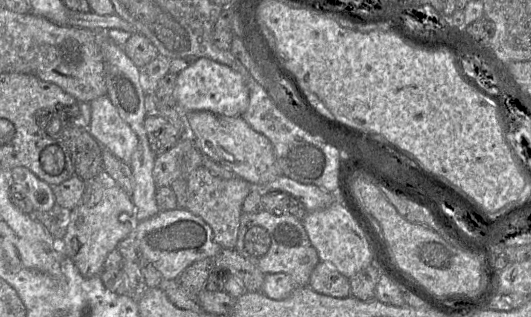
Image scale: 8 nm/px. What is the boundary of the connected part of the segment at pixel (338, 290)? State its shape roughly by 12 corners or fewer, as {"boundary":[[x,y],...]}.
{"boundary":[[323,261],[308,286],[335,298],[351,296],[349,278]]}

